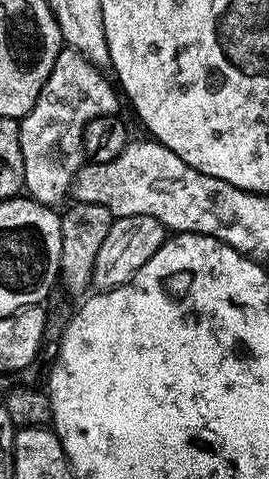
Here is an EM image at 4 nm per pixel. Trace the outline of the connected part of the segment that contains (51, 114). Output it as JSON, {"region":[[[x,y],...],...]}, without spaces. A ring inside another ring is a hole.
{"region":[[[62,48],[55,60],[55,68],[51,68],[51,76],[47,76],[47,84],[43,84],[43,92],[39,92],[39,100],[35,100],[35,108],[20,119],[19,148],[23,148],[23,176],[25,177],[24,193],[34,198],[39,204],[56,207],[70,193],[73,178],[86,165],[85,129],[91,120],[113,116],[117,111],[119,90],[112,81],[104,78],[102,71],[84,57],[79,51]]]}

